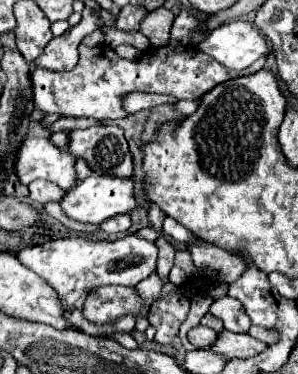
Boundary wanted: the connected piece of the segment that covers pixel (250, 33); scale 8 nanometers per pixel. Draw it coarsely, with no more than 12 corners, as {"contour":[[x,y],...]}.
{"contour":[[243,21],[209,31],[195,47],[227,69],[269,53],[261,31]]}

